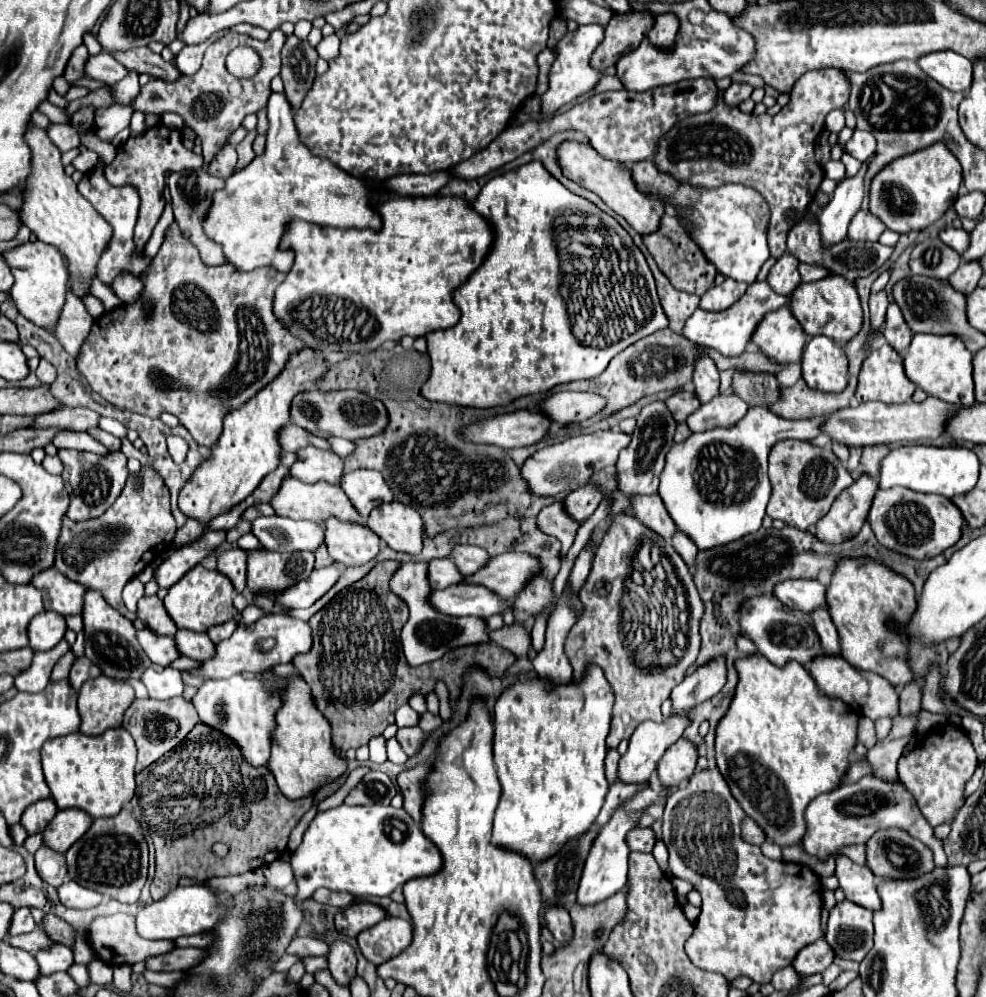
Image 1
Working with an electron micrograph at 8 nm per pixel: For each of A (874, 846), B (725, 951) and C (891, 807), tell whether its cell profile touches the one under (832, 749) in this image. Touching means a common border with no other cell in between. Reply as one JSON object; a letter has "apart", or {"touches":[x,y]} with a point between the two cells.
{"A":"apart","B":{"touches":[731,791]},"C":{"touches":[808,804]}}

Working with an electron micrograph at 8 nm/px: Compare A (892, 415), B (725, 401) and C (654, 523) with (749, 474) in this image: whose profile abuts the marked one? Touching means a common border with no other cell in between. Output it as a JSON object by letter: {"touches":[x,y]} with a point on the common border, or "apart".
{"A":{"touches":[821,424]},"B":{"touches":[722,427]},"C":{"touches":[666,510]}}

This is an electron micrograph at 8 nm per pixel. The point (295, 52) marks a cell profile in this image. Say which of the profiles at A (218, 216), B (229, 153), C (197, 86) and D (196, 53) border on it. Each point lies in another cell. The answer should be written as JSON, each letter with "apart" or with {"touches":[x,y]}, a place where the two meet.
{"A":{"touches":[288,101]},"B":"apart","C":{"touches":[281,57]},"D":"apart"}

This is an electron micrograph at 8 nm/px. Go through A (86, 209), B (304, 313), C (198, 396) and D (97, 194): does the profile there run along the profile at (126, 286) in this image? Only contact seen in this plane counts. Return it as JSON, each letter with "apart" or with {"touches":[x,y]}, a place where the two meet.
{"A":"apart","B":"apart","C":{"touches":[139,293]},"D":{"touches":[124,270]}}

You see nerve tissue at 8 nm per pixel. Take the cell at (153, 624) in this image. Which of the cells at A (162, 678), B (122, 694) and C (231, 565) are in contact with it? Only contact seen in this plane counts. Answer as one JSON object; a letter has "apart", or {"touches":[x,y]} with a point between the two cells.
{"A":"apart","B":"apart","C":"apart"}

